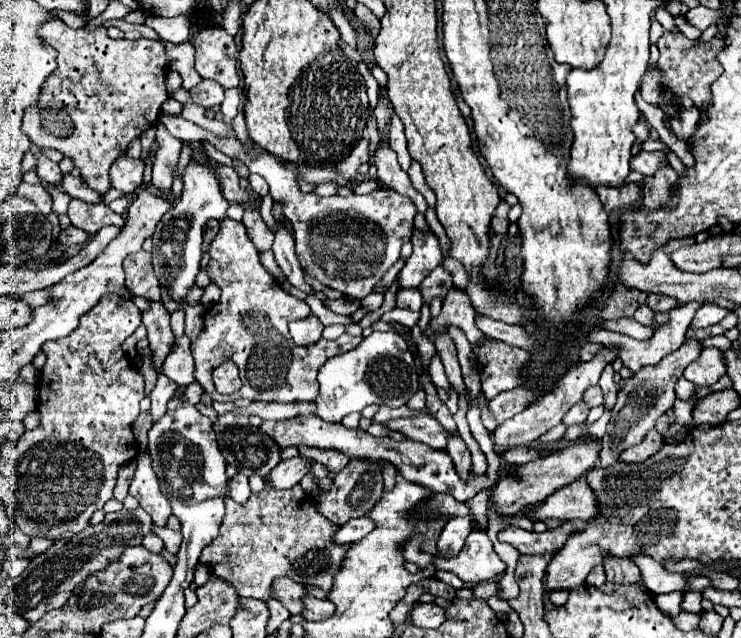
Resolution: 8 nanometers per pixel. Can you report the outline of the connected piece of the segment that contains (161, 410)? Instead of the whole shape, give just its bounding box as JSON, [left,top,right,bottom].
[150,375,178,423]

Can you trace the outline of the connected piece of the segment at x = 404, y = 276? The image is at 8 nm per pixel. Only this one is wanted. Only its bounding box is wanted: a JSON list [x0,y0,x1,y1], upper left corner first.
[396,227,442,289]

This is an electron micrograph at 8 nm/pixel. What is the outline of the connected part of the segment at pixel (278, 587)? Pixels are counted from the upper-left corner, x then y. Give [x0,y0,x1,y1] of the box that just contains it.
[272,577,306,615]

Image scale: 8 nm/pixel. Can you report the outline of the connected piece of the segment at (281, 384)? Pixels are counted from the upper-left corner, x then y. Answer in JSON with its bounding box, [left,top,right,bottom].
[190,217,362,403]

